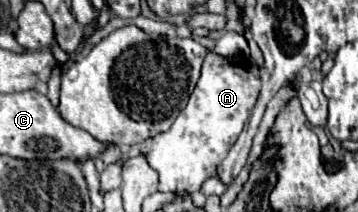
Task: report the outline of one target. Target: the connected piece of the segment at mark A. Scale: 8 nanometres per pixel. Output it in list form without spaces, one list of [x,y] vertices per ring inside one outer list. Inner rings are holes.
[[[208,54],[202,66],[202,76],[190,94],[186,108],[178,114],[172,128],[162,132],[142,144],[132,146],[132,150],[122,156],[120,164],[136,156],[140,152],[148,154],[148,162],[160,174],[162,192],[196,192],[200,190],[202,182],[216,174],[218,164],[226,158],[234,142],[238,140],[260,92],[260,72],[258,66],[252,64],[248,58],[230,56],[222,58],[216,54]]]

